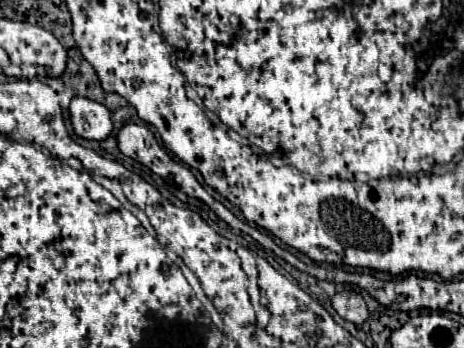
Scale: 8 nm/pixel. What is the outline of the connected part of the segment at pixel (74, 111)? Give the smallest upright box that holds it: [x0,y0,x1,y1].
[70,96,112,140]

